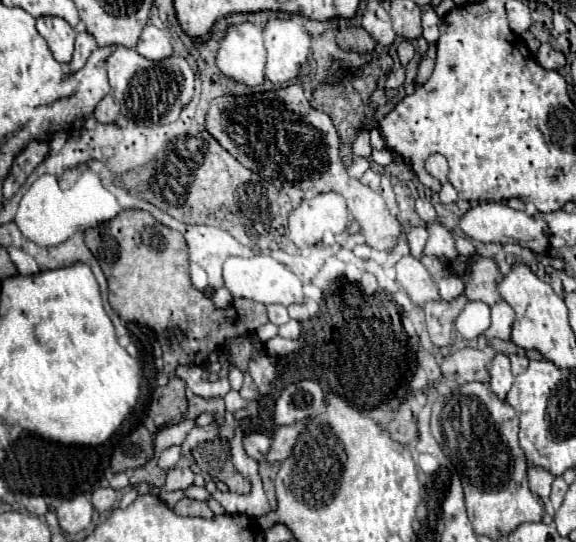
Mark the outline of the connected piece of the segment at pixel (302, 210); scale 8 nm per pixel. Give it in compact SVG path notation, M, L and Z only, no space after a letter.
M308 192L308 199L303 199L291 213L289 213L289 237L295 245L315 245L317 241L321 241L323 233L343 233L347 223L349 223L349 211L347 205L343 201L343 197L339 197L339 193L315 193Z

